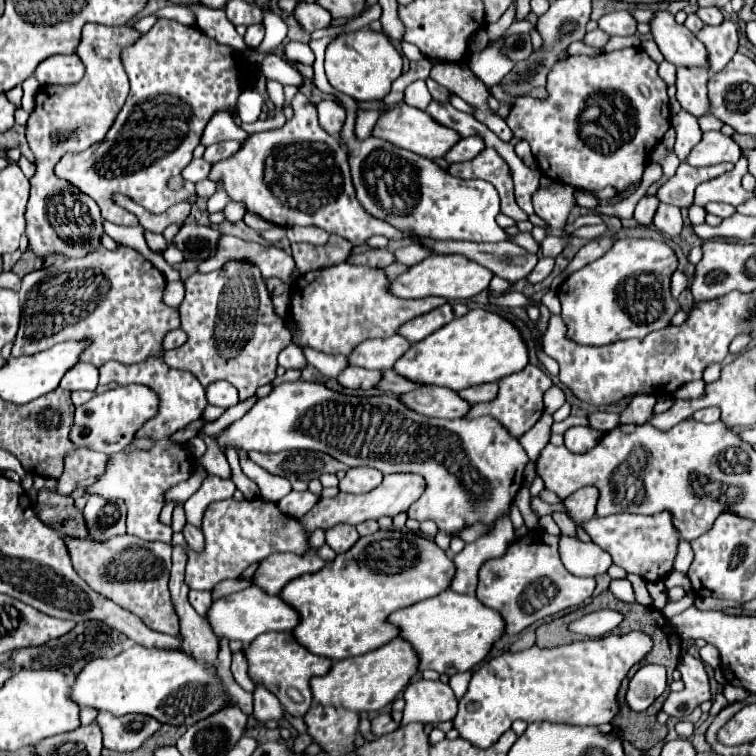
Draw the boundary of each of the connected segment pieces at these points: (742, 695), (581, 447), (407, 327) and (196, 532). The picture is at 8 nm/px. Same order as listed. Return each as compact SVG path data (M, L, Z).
M726 685L726 689L724 689L724 697L728 699L728 703L734 703L734 701L742 701L742 699L746 699L750 693L746 691L746 689L742 689L742 687L732 687L732 685Z
M570 427L564 433L564 445L572 453L586 453L600 441L600 431L590 427Z
M446 303L446 305L434 309L434 311L426 313L426 315L422 315L422 317L416 317L416 319L404 323L404 327L400 327L398 333L404 335L406 339L412 339L412 343L416 343L416 341L426 339L428 335L432 335L434 331L438 331L446 323L450 323L454 317L456 315L454 315L452 305Z
M186 525L182 533L184 533L186 543L190 545L190 549L200 549L200 551L204 551L204 535L202 535L200 529L194 529L194 527Z

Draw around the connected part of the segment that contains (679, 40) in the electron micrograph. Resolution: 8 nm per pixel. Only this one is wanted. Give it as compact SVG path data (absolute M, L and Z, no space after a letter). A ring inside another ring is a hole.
M658 11L650 23L652 37L658 43L666 61L676 67L704 67L708 69L708 51L692 31L674 21L668 11Z

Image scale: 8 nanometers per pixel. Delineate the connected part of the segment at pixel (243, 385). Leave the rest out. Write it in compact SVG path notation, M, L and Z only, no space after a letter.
M230 261L216 273L188 277L184 283L186 295L178 311L188 341L168 351L164 363L190 371L202 385L220 379L230 381L238 389L240 401L250 399L258 387L276 377L278 353L292 341L290 331L274 313L258 267L244 261Z

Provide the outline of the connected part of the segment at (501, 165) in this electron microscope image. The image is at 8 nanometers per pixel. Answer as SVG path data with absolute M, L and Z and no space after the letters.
M494 147L484 149L476 159L468 163L452 163L448 167L448 173L462 179L484 179L492 183L500 195L500 211L514 221L526 221L528 215L516 205L514 199L514 183L510 175L510 167L506 161L498 155Z

